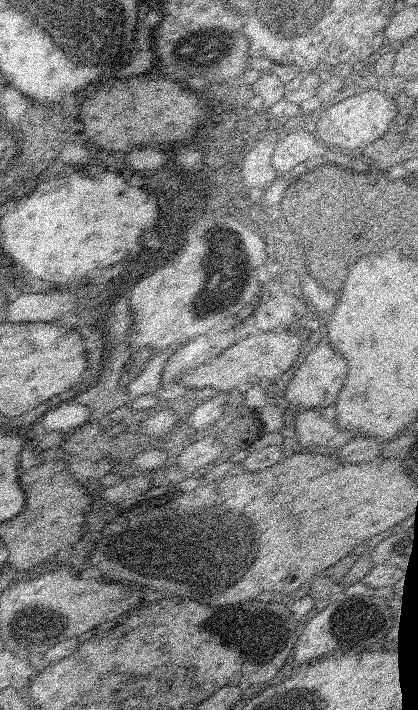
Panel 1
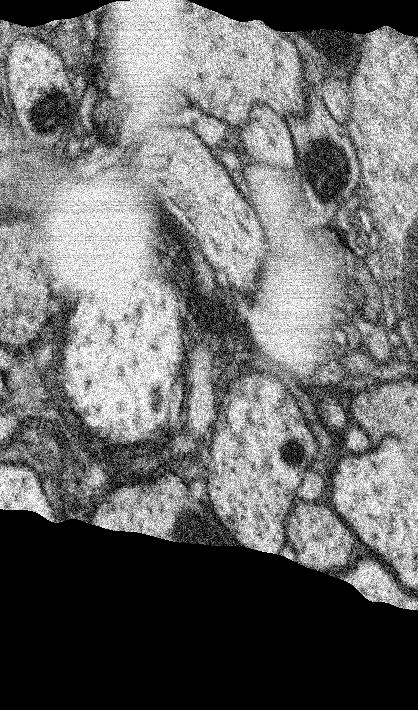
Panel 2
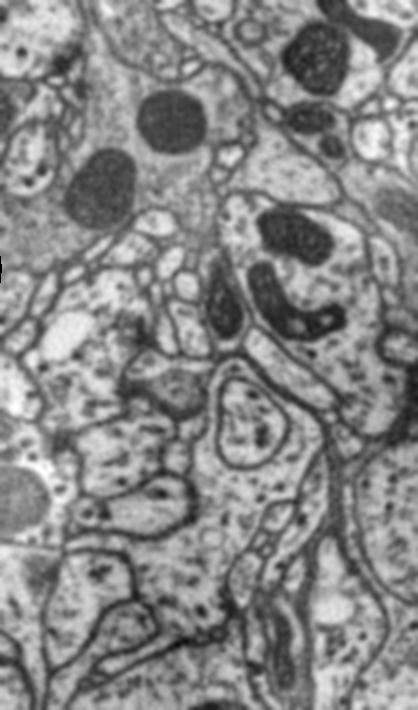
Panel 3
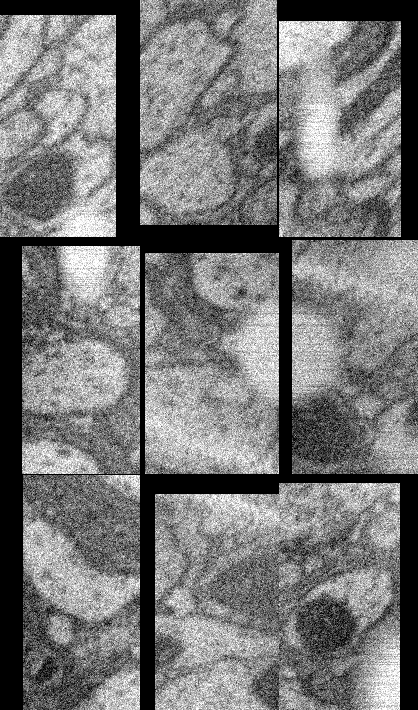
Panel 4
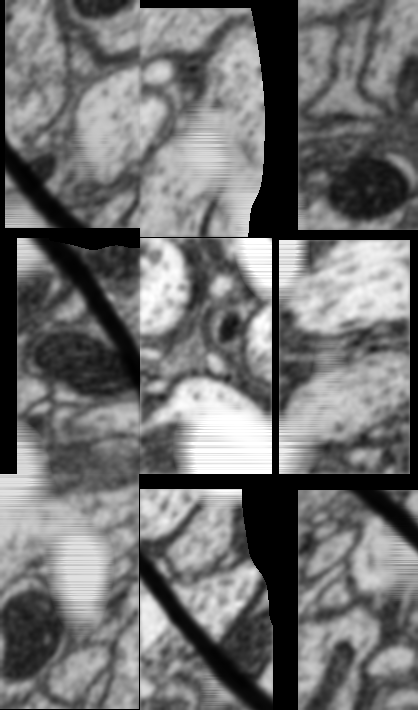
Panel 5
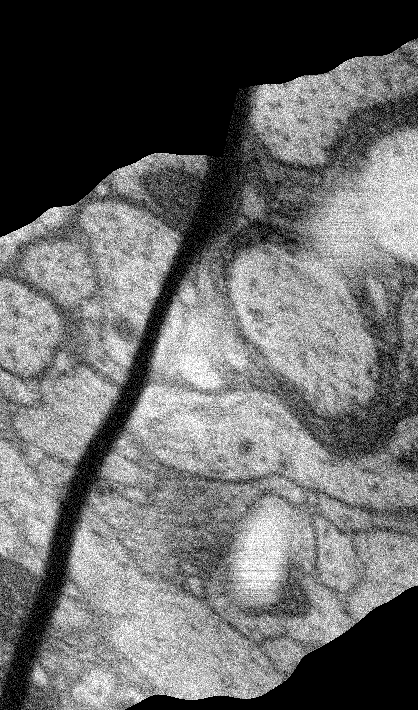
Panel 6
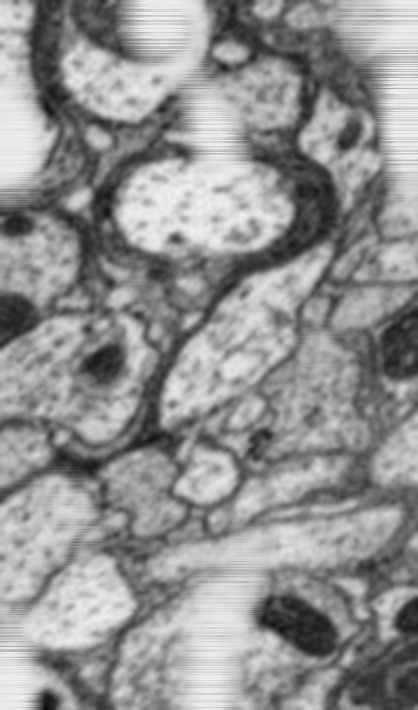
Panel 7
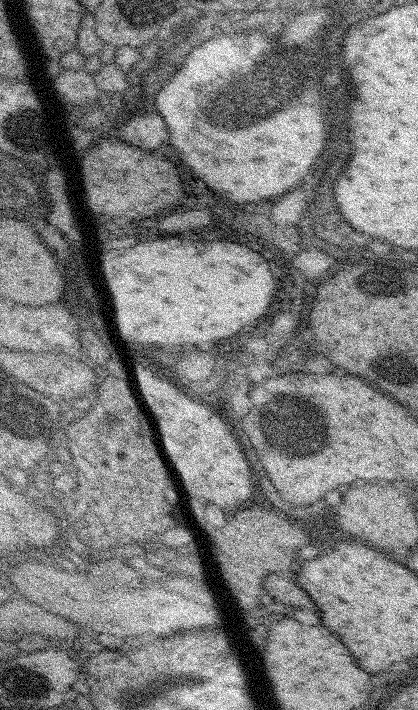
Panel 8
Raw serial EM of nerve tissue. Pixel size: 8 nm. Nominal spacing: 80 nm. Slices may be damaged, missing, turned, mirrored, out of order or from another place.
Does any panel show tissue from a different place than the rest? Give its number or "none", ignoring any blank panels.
3

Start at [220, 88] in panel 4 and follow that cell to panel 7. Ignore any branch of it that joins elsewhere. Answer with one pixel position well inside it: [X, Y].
[116, 520]

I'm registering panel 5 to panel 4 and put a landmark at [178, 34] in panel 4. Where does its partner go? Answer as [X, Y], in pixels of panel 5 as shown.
[165, 530]

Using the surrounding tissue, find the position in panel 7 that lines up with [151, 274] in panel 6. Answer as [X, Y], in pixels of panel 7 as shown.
[37, 370]

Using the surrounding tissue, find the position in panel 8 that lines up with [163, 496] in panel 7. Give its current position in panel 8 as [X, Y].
[245, 564]

